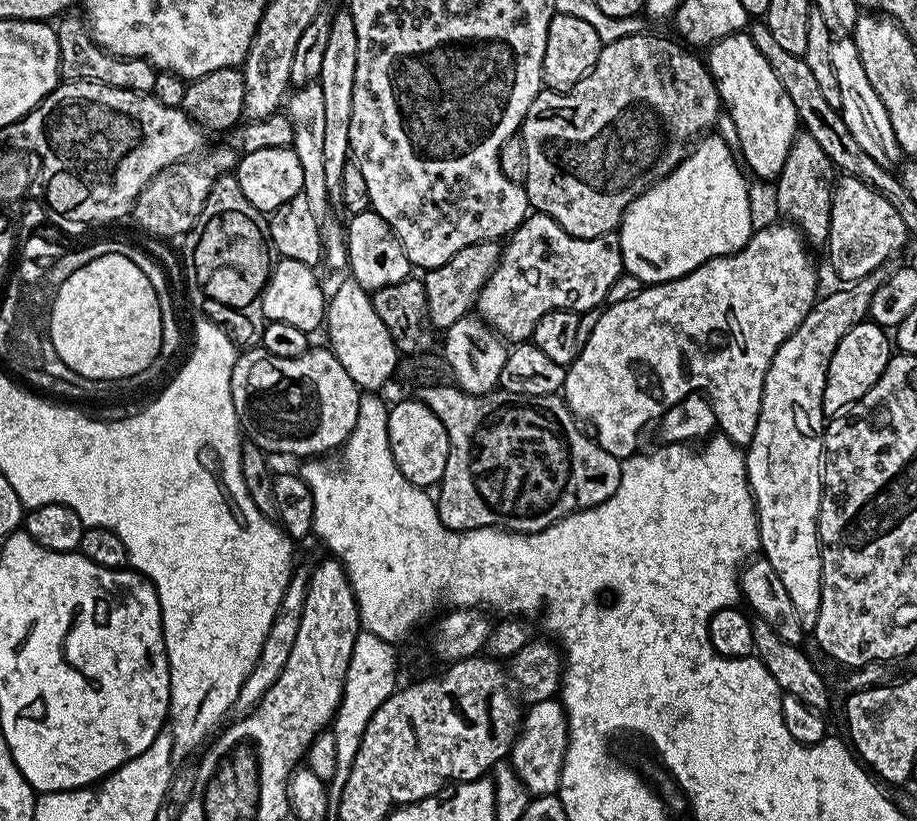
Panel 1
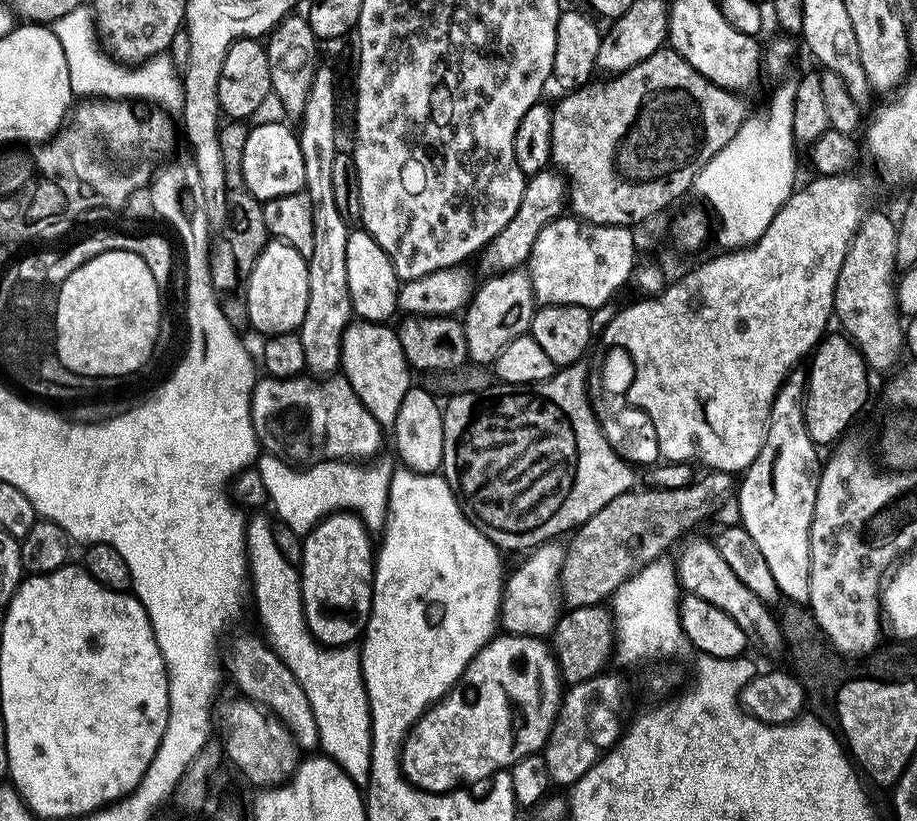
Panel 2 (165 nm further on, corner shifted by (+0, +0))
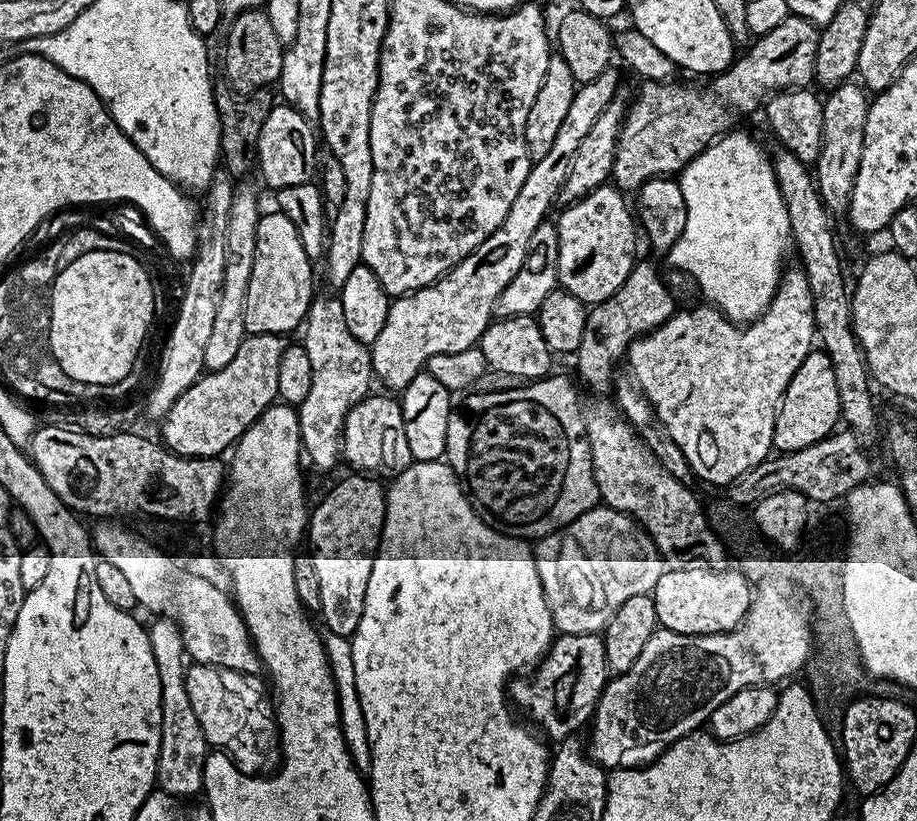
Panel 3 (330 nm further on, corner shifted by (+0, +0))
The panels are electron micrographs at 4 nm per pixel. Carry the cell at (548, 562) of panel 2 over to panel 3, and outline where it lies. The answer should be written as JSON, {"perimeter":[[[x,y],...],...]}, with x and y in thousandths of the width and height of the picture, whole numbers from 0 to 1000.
{"perimeter":[[[662,616],[644,619],[639,626],[626,631],[626,636],[616,643],[610,643],[599,653],[590,653],[583,664],[582,676],[595,738],[602,749],[603,761],[612,771],[658,771],[665,753],[670,753],[674,738],[678,738],[678,733],[684,733],[686,728],[708,725],[726,694],[726,685],[702,642],[685,626]]]}

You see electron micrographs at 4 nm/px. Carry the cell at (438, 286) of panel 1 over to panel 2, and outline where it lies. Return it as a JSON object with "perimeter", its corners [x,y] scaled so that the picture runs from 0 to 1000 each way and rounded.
{"perimeter":[[[594,207],[575,216],[569,231],[569,246],[565,246],[565,256],[547,280],[535,292],[532,298],[522,308],[521,317],[528,320],[529,337],[541,336],[545,331],[555,331],[562,326],[571,326],[578,314],[578,305],[582,305],[582,294],[587,291],[587,285],[600,272],[604,270],[613,262],[617,253],[617,224],[612,211],[606,207]]]}

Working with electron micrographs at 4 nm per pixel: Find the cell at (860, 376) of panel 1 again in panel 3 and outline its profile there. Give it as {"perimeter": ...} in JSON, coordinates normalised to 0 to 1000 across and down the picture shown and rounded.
{"perimeter":[[[887,426],[877,437],[875,446],[870,446],[866,460],[862,460],[855,482],[851,486],[842,540],[852,552],[869,551],[908,530],[917,512],[914,464],[909,460],[909,446],[906,445],[903,430]]]}

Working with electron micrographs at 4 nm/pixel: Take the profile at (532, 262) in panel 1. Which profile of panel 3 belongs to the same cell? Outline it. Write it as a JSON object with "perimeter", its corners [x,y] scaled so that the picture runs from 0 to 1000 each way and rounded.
{"perimeter":[[[660,227],[658,229],[649,229],[642,239],[637,239],[634,244],[628,244],[626,247],[618,250],[614,255],[611,268],[605,269],[606,279],[609,280],[609,334],[606,335],[610,350],[614,354],[626,358],[626,363],[630,363],[639,373],[655,370],[661,363],[665,363],[665,358],[670,358],[670,353],[674,353],[674,348],[678,348],[678,343],[683,343],[683,339],[687,334],[689,323],[695,320],[696,311],[694,312],[694,283],[696,287],[696,278],[691,272],[691,258],[683,245],[682,235],[671,227]]]}

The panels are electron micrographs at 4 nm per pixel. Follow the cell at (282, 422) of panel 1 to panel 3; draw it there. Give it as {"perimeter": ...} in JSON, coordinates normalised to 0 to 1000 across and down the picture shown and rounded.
{"perimeter":[[[402,480],[385,495],[375,515],[373,560],[389,576],[409,577],[414,582],[430,582],[448,568],[451,562],[447,542],[443,540],[443,519],[438,514],[435,486]]]}

